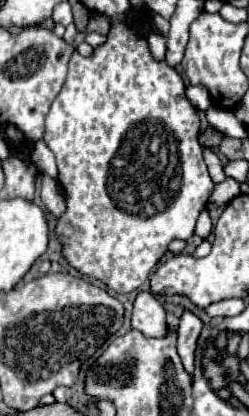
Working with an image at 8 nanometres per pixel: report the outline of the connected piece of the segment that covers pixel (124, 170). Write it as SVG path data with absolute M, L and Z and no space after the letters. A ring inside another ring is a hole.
M115 21L111 31L107 33L107 41L103 45L95 47L89 57L83 57L77 51L73 53L73 57L69 61L67 79L63 83L61 93L53 101L51 111L47 115L47 123L45 123L45 143L53 151L53 155L57 159L57 169L59 169L57 183L63 189L63 197L65 197L65 203L67 203L67 211L57 221L55 235L61 241L61 247L63 247L61 253L63 253L63 257L67 259L67 263L71 267L75 267L83 275L89 275L89 277L95 277L95 279L103 281L115 293L125 295L125 293L131 293L131 291L139 289L147 281L151 269L167 253L167 245L173 239L183 239L185 241L185 239L189 239L193 235L195 223L197 223L201 211L205 209L207 199L209 199L211 189L213 189L213 181L211 181L207 165L203 161L203 149L199 145L199 127L201 127L201 123L199 123L197 109L185 97L183 77L171 65L167 65L165 59L163 61L153 59L151 51L149 51L149 41L145 37L137 35L127 23Z

